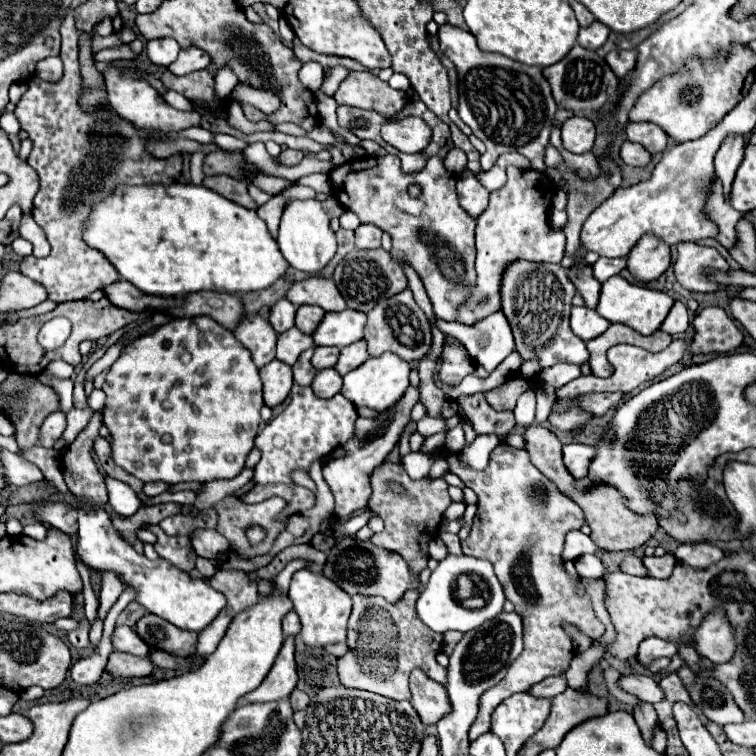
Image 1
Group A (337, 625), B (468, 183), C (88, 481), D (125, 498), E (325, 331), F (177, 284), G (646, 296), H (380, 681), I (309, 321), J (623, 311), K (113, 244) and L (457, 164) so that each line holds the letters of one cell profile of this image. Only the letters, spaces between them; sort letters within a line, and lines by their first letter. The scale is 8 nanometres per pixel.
A
B
C
D
E
F K
G J
H
I
L

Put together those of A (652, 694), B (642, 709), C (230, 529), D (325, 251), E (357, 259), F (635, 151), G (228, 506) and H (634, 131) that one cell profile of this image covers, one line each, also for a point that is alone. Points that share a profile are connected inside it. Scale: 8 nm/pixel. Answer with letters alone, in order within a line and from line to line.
A
B
C G
D
E
F
H

